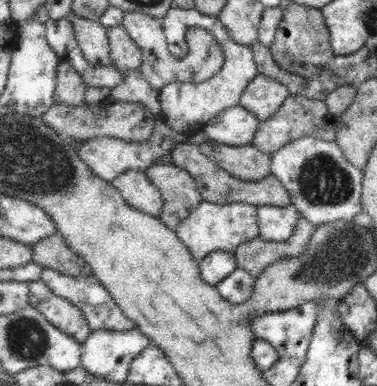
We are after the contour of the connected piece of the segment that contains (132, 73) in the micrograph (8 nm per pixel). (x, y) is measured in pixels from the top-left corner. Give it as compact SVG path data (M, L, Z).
M138 70L123 71L123 76L125 79L119 85L111 87L109 101L141 103L159 118L161 102L159 102L158 94L151 89L150 83L139 75Z

